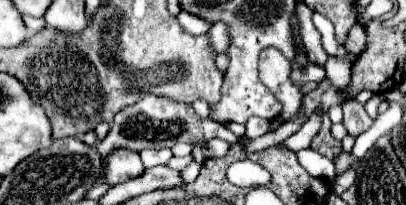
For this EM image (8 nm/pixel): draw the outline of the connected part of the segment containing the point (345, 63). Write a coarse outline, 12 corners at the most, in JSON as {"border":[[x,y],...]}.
{"border":[[329,58],[327,80],[343,88],[351,78],[349,58]]}

